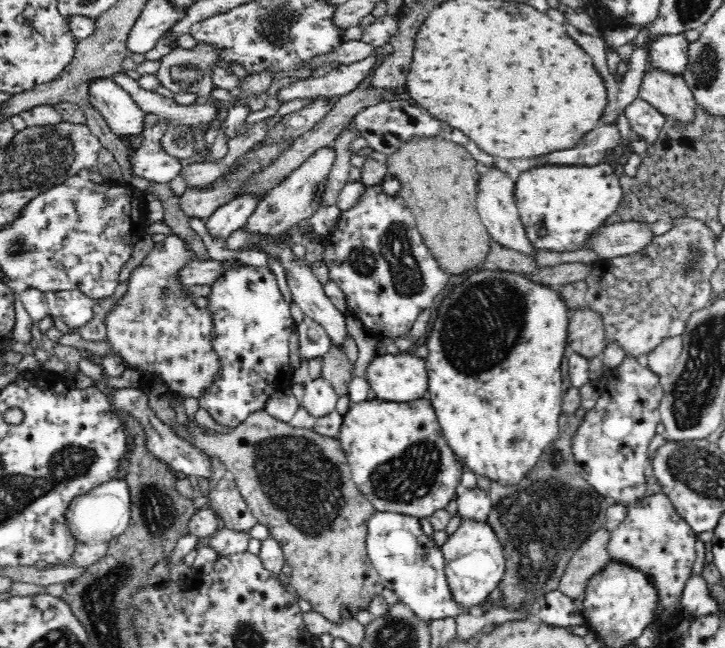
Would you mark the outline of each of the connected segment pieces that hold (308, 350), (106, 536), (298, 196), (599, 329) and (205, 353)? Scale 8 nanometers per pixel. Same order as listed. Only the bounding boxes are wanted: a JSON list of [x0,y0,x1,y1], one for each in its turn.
[[298,316,332,360],[66,477,132,543],[243,145,336,238],[567,307,604,358],[105,235,217,398]]

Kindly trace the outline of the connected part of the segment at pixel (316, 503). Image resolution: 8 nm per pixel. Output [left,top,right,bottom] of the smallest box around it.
[172,410,385,624]

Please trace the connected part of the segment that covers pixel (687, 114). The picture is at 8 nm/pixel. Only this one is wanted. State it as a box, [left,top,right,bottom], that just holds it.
[639,67,698,128]

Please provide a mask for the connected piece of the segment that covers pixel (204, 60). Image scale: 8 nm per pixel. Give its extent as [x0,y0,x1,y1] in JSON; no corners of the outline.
[158,41,220,96]

